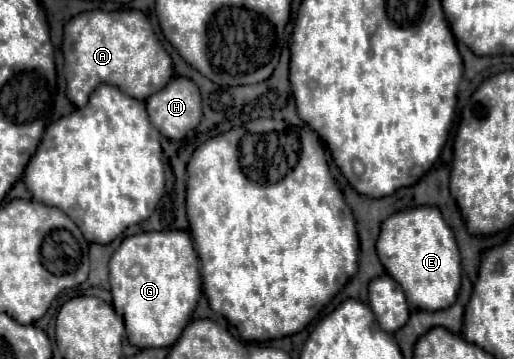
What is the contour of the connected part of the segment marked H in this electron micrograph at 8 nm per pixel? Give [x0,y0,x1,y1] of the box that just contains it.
[147,76,201,140]

